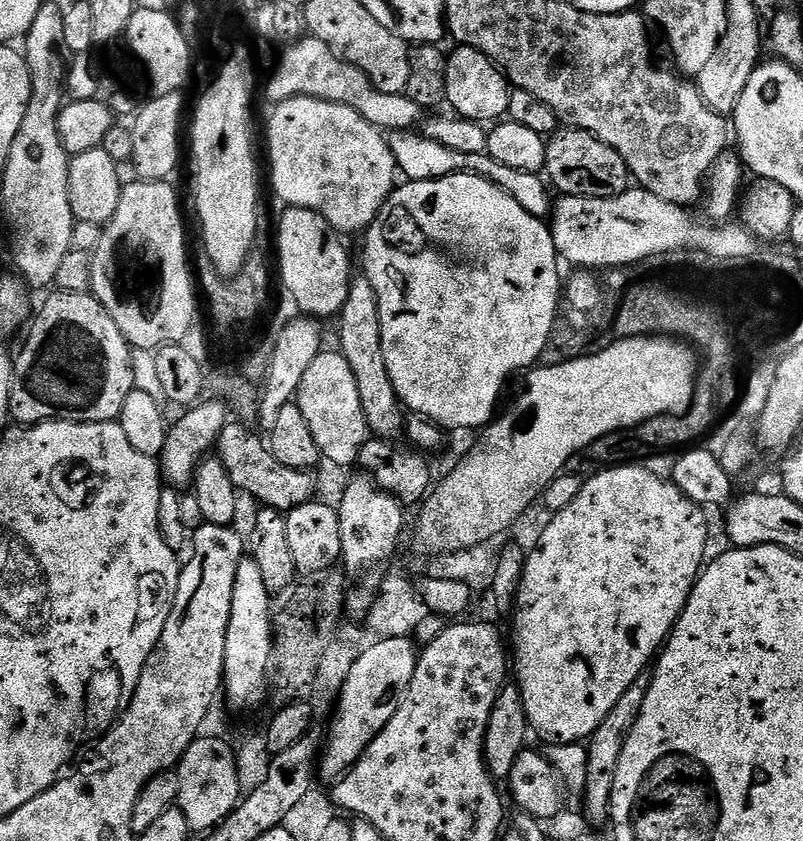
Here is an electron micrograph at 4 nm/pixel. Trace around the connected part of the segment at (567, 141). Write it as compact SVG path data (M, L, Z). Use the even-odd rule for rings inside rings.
M568 128L562 132L553 135L547 141L544 159L544 172L557 193L586 198L614 198L628 191L630 187L628 167L613 148L577 128Z

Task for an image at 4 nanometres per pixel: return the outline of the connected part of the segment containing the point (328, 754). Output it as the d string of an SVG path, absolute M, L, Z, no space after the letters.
M407 636L398 638L387 638L386 641L377 639L375 642L369 643L367 647L363 649L360 653L360 657L354 662L352 668L350 668L349 677L346 678L345 684L341 688L340 695L334 704L334 711L336 710L336 717L332 720L332 733L329 734L328 740L326 736L326 743L322 748L322 755L318 761L318 776L322 781L328 780L327 782L335 782L342 779L350 769L355 766L355 764L360 761L362 754L370 746L370 742L374 742L376 735L383 730L386 726L386 722L390 722L390 718L394 718L394 714L398 714L398 706L402 706L402 702L406 698L406 694L410 691L410 682L414 682L414 670L416 669L416 662L418 659L418 644L415 639L409 638Z

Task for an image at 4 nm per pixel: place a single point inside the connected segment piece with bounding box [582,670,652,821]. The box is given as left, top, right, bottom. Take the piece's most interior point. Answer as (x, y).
(605, 746)

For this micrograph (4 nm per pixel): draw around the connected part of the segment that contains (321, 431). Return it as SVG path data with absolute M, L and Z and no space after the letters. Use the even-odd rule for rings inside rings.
M338 350L328 351L321 351L320 356L310 362L294 403L302 410L306 426L310 426L310 434L314 434L314 442L318 442L321 457L332 464L355 465L362 446L370 439L366 414L362 410L362 398L358 398L358 382L354 382L350 362L346 362Z

